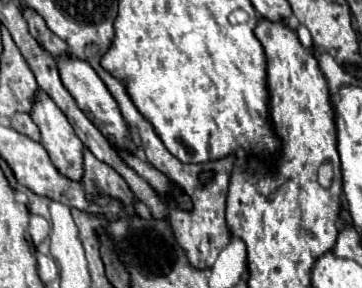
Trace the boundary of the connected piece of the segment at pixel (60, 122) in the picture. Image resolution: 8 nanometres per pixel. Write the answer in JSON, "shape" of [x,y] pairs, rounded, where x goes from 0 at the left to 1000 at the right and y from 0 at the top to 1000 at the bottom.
{"shape":[[[119,316],[102,323],[86,406],[113,448],[113,503],[130,517],[157,594],[196,628],[229,628],[235,503],[207,469],[174,385]]]}

